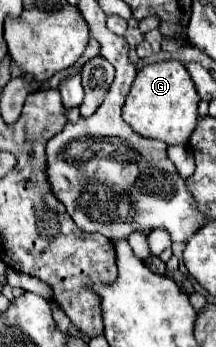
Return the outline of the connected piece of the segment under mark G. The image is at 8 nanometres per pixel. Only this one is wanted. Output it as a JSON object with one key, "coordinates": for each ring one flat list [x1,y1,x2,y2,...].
{"coordinates":[[173,59,159,61,145,65,137,73,123,105,123,121,141,137,159,139,167,145,183,145,189,141,197,125,197,103,199,95,187,69]]}

